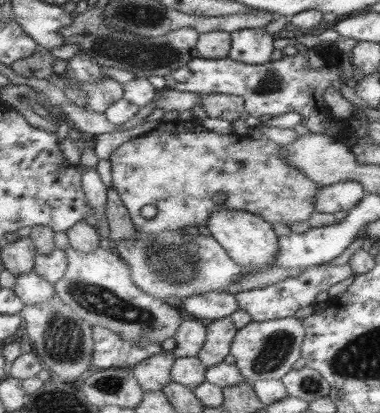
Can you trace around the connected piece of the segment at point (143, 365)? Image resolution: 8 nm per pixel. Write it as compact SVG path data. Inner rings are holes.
M171 352L150 356L130 368L132 377L144 392L161 390L170 383L169 373L175 357Z

